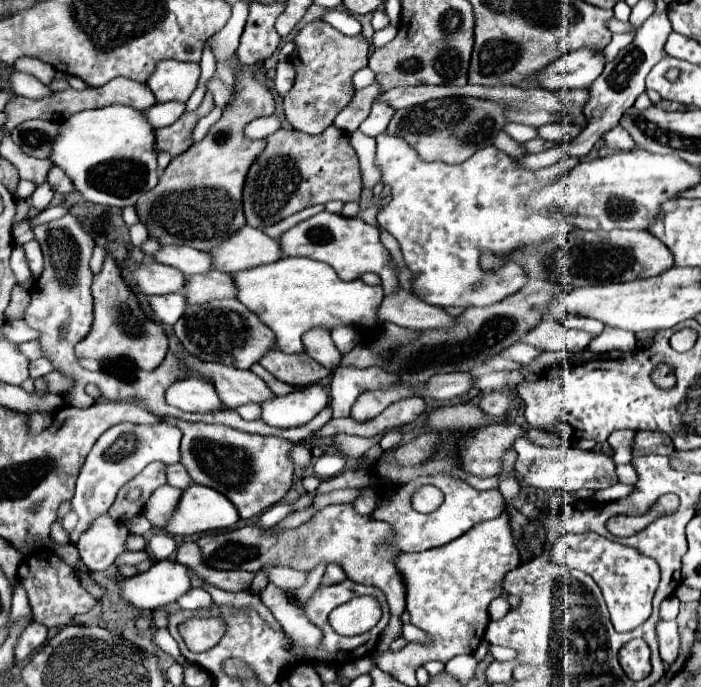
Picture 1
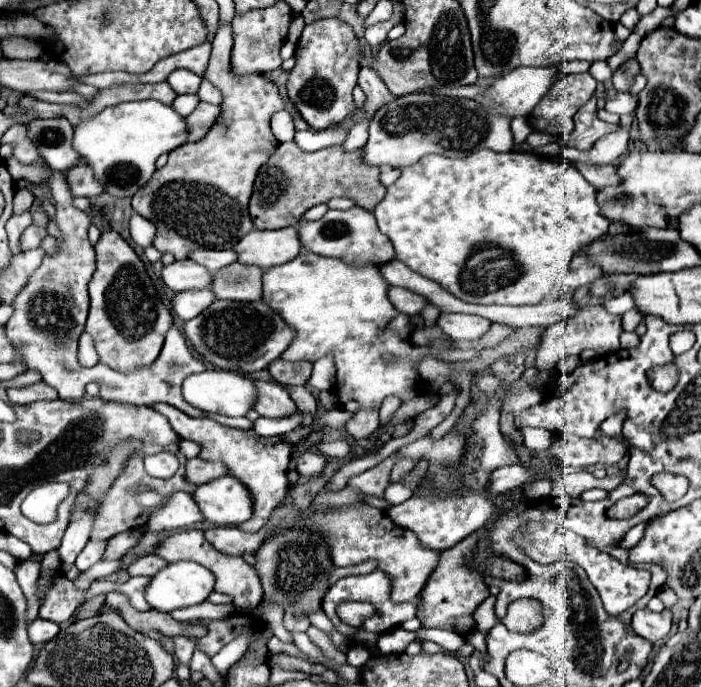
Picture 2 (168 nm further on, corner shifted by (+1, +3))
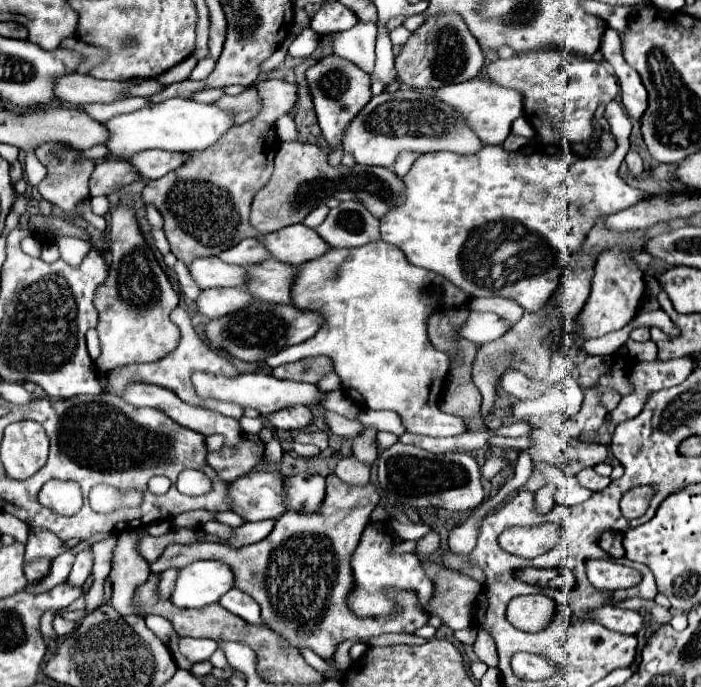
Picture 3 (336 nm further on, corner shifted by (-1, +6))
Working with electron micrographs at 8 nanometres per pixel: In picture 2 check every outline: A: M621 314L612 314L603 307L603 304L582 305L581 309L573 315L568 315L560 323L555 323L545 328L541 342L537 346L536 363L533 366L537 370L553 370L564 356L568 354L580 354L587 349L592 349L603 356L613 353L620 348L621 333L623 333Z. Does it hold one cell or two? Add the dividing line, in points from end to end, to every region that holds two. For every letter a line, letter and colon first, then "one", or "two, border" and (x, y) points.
A: one

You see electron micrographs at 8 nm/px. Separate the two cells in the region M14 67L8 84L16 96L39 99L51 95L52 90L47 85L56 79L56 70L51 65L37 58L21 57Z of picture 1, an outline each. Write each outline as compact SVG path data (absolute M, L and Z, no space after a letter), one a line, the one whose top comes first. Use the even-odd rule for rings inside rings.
M21 57L15 61L16 70L22 71L35 77L42 84L48 85L56 79L56 70L51 65L33 57Z
M16 69L11 70L8 82L10 90L16 96L28 99L46 98L52 93L47 85L42 84L35 77Z

